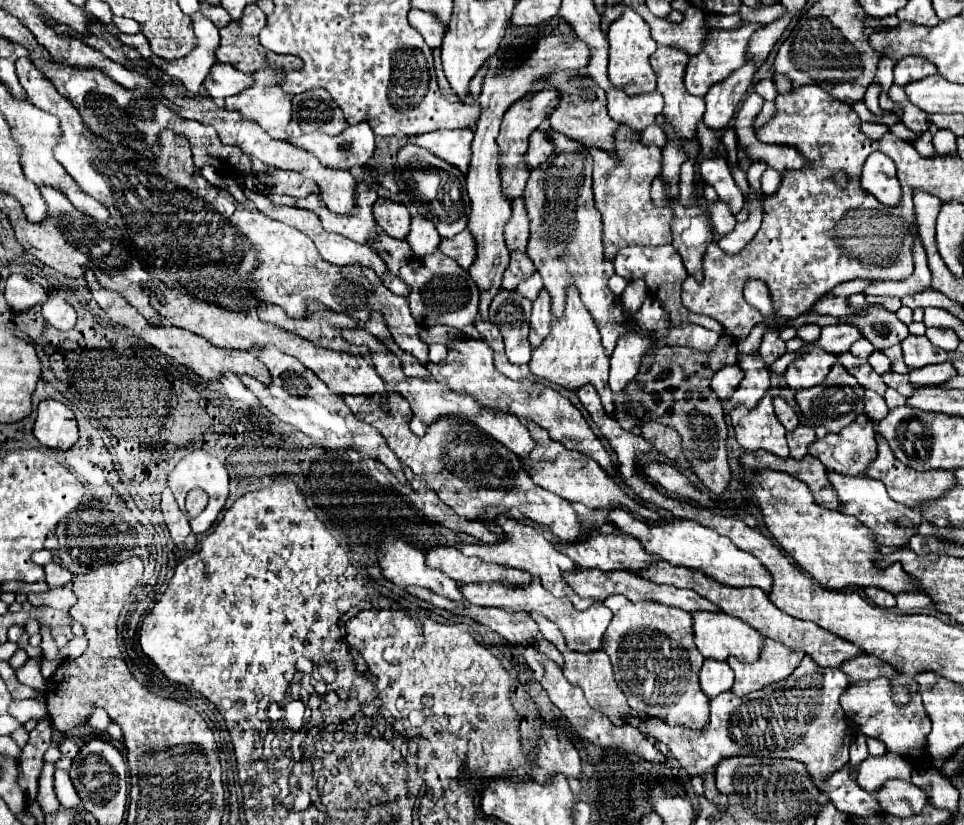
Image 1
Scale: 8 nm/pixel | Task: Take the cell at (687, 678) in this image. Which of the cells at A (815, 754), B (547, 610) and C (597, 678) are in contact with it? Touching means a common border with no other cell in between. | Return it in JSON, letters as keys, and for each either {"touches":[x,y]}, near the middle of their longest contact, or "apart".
{"A":{"touches":[696,729]},"B":{"touches":[609,622]},"C":{"touches":[615,678]}}

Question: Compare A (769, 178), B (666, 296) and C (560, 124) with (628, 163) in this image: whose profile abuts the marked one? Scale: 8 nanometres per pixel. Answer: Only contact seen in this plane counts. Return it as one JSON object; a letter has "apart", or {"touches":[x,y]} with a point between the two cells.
{"A":"apart","B":{"touches":[640,246]},"C":{"touches":[616,140]}}

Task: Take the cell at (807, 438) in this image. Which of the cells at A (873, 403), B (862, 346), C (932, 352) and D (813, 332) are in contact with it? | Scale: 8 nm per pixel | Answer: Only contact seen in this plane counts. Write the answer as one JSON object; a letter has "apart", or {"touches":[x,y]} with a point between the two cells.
{"A":"apart","B":"apart","C":"apart","D":"apart"}

